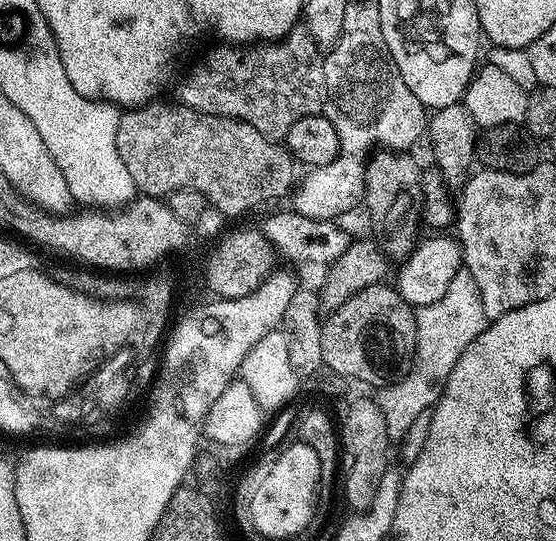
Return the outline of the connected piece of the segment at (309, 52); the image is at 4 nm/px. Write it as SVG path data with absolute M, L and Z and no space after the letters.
M298 24L281 38L261 40L256 44L220 44L209 50L177 86L176 101L182 106L220 118L246 122L265 138L280 143L291 132L291 126L305 116L320 114L325 109L325 54L308 27Z

